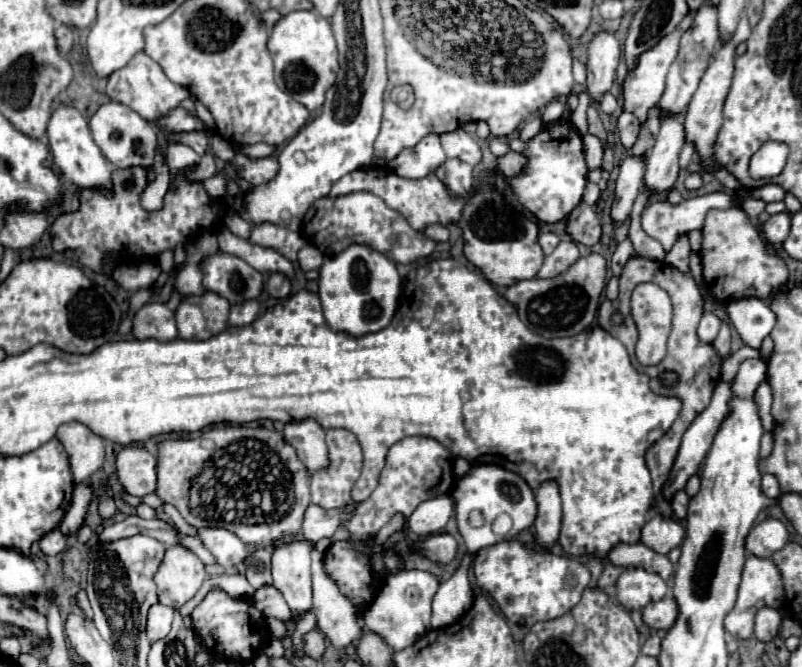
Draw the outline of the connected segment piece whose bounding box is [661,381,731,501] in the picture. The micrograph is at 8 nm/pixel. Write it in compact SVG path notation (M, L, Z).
M721 381L721 383L715 387L715 393L713 393L713 399L711 399L709 407L691 423L691 427L689 427L687 433L683 435L683 443L681 443L681 447L679 447L677 459L675 459L673 469L671 469L671 473L669 473L669 479L667 479L667 483L665 483L663 491L661 491L667 501L671 501L673 495L685 487L685 483L689 481L689 477L693 477L693 475L699 471L699 467L701 467L701 463L703 463L703 459L705 459L705 455L707 455L707 451L709 451L709 447L711 447L711 441L713 441L713 437L715 437L715 433L717 433L717 429L719 429L719 425L721 425L721 421L723 421L723 419L727 417L727 413L729 413L729 397L731 397L731 383L723 383L723 381Z

